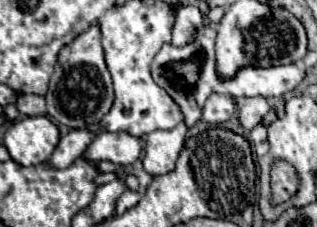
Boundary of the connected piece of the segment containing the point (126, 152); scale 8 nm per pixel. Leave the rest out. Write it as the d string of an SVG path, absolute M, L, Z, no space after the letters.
M98 133L92 143L84 151L84 159L98 163L98 161L112 161L116 165L132 165L142 151L142 139L126 133Z

